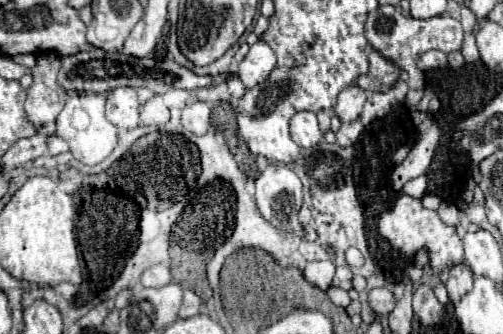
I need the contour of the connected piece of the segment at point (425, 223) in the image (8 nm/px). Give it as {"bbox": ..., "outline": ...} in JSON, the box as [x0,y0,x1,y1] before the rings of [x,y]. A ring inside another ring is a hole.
{"bbox":[379,194,463,272],"outline":[[[403,194],[389,212],[381,214],[379,234],[385,240],[389,240],[391,246],[403,256],[413,256],[419,248],[427,248],[433,272],[441,272],[445,266],[453,266],[453,264],[463,262],[463,244],[461,244],[459,236],[455,234],[455,228],[443,224],[435,210],[423,208],[421,200],[415,200],[407,194]]]}

